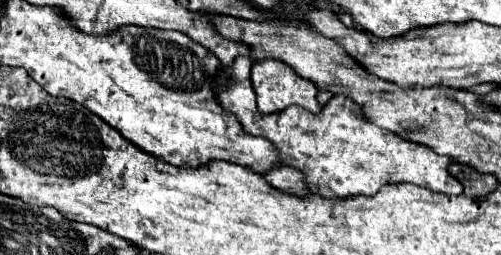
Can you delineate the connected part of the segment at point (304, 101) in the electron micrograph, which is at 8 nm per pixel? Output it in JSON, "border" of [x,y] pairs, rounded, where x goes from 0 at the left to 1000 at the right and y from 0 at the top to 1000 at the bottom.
{"border":[[[555,231],[511,239],[499,278],[499,318],[503,318],[503,341],[515,380],[515,435],[519,443],[531,443],[531,451],[555,443],[555,435],[571,427],[575,412],[599,412],[623,443],[639,443],[639,427],[643,427],[643,412],[631,388],[635,341],[623,318],[611,318],[599,294],[591,294],[587,271],[579,271],[567,239],[555,239]]]}

